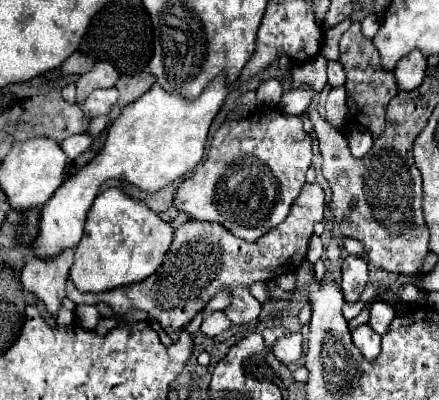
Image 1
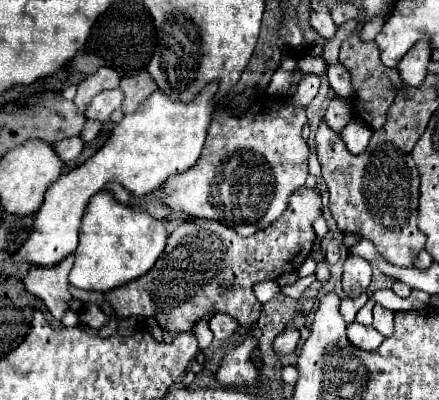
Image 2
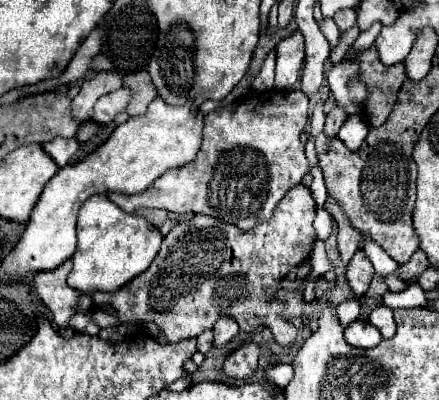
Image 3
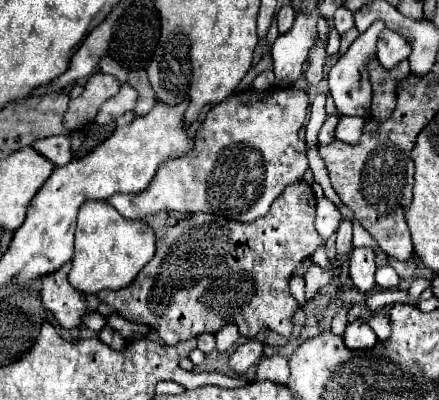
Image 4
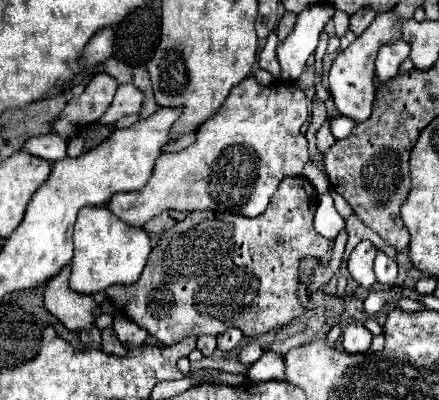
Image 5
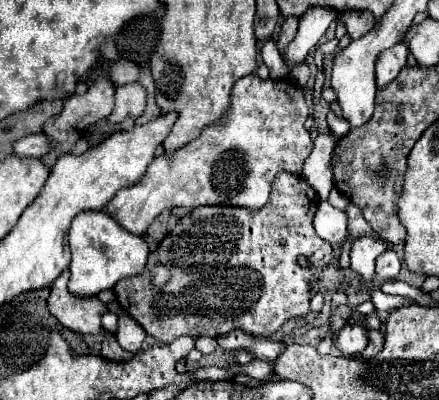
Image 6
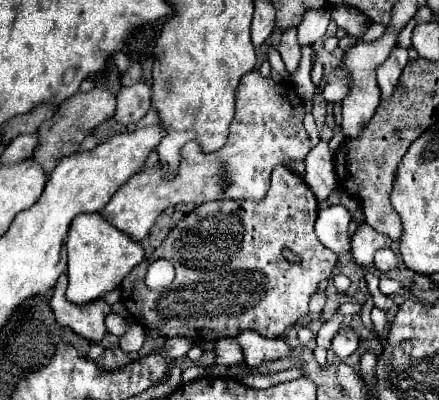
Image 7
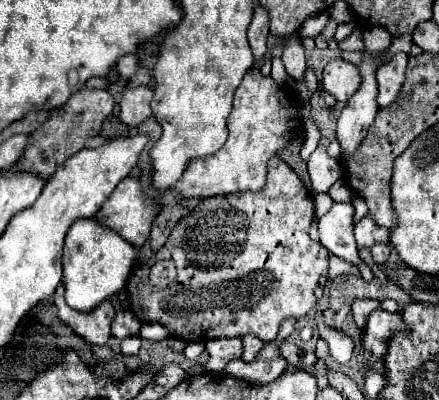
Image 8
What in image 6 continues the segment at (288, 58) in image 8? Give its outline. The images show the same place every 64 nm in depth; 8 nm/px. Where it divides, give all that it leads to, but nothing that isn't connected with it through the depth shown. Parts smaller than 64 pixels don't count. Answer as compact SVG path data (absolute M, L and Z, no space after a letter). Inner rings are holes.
M288 18L288 20L284 20L284 24L282 24L282 32L280 32L280 38L278 38L278 50L280 50L280 52L284 52L286 46L294 40L294 36L296 36L296 28L298 28L298 20L296 20L296 18Z

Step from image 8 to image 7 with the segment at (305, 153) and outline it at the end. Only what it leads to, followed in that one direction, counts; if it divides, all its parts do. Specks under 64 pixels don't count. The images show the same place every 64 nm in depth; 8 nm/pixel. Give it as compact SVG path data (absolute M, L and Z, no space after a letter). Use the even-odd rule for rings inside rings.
M307 113L305 115L303 126L308 133L311 142L311 148L313 148L320 141L320 135L311 113Z

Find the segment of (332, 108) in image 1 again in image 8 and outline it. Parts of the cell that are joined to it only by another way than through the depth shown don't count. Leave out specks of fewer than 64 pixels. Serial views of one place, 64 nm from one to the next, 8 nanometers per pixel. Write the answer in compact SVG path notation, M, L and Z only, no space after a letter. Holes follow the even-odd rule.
M316 148L308 160L308 172L310 172L310 182L312 190L316 194L328 192L328 188L342 178L342 168L338 160L330 158L326 154L326 148Z

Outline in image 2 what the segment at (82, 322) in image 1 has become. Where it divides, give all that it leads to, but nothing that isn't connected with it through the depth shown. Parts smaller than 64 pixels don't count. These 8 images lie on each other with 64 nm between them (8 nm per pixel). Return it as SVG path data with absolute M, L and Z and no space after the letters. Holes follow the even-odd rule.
M90 304L86 306L84 314L80 312L80 320L90 328L102 328L106 324L106 314L96 304Z

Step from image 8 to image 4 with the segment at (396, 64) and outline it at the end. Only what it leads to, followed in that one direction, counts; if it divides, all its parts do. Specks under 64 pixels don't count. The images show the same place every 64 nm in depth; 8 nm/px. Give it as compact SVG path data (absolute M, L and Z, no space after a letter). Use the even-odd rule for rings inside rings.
M384 30L378 40L378 52L376 58L382 68L392 70L398 62L406 60L410 54L410 44L394 30Z

